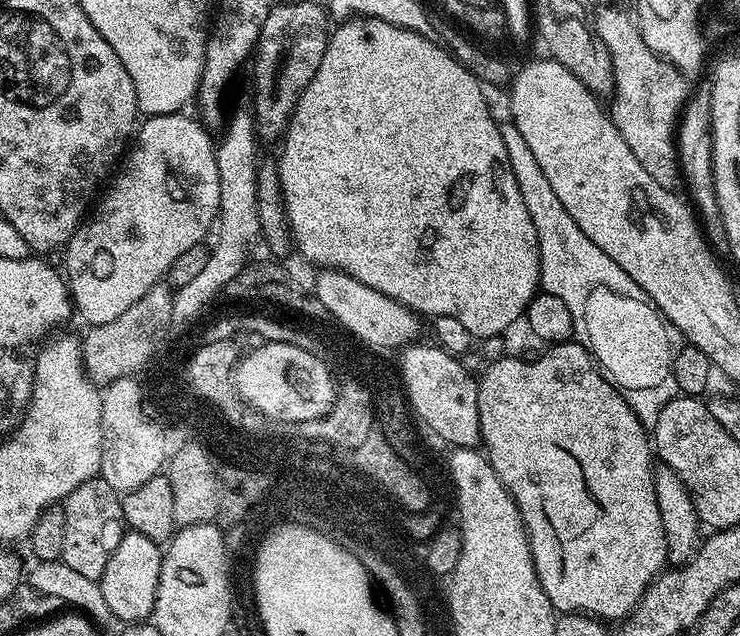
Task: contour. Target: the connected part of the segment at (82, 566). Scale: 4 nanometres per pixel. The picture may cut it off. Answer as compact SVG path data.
M93 478L82 482L62 502L66 518L66 539L62 545L60 559L83 577L99 582L102 570L106 570L106 562L110 562L110 554L114 554L118 542L122 542L126 525L120 501L121 493L116 492L101 478Z

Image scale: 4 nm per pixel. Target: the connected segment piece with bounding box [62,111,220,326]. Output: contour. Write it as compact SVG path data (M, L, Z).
M177 111L161 116L148 116L144 120L145 124L143 121L139 125L127 153L128 161L126 156L123 161L124 169L115 173L117 176L112 189L104 197L99 197L101 200L96 213L94 208L63 249L63 271L66 273L68 290L75 311L85 320L85 325L114 322L118 314L126 314L126 310L130 310L130 306L138 302L138 298L142 298L161 283L174 258L179 258L185 250L190 250L190 246L201 243L205 239L203 236L208 231L211 233L217 223L220 183L216 150L214 144L188 144L188 132L200 132L205 129L205 125L180 128L180 124L184 124L184 115L183 111Z

